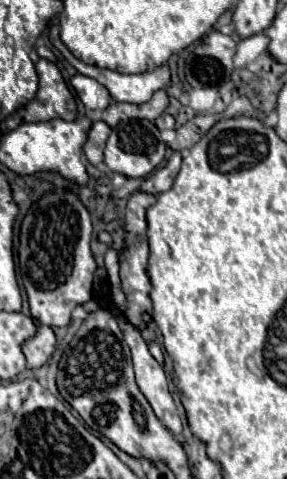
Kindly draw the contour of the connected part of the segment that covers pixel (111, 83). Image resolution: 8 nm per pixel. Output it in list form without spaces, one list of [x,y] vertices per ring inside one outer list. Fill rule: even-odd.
[[[57,24],[49,28],[49,38],[51,44],[65,56],[65,60],[81,74],[95,78],[97,82],[103,82],[103,86],[111,92],[115,102],[129,102],[129,104],[145,104],[149,102],[149,98],[153,96],[153,92],[161,90],[163,86],[169,84],[169,68],[167,66],[159,66],[151,72],[143,72],[143,74],[119,74],[113,70],[105,70],[105,68],[97,68],[97,66],[89,66],[83,64],[81,60],[77,60],[67,46],[59,40],[59,28]]]

